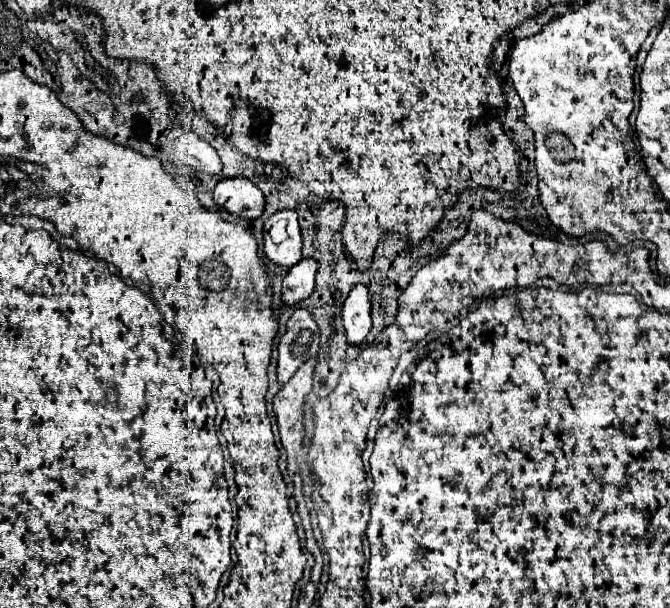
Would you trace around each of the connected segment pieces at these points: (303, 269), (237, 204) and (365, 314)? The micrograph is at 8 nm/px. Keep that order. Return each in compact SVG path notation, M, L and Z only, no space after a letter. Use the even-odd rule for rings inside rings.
M302 259L298 261L298 265L290 267L282 283L284 305L296 305L298 301L310 297L310 293L314 291L316 269L318 269L318 263L314 259Z
M246 177L218 181L214 189L214 203L242 219L256 219L264 211L262 191Z
M356 285L344 301L342 323L350 345L360 345L370 333L370 293L366 285Z

